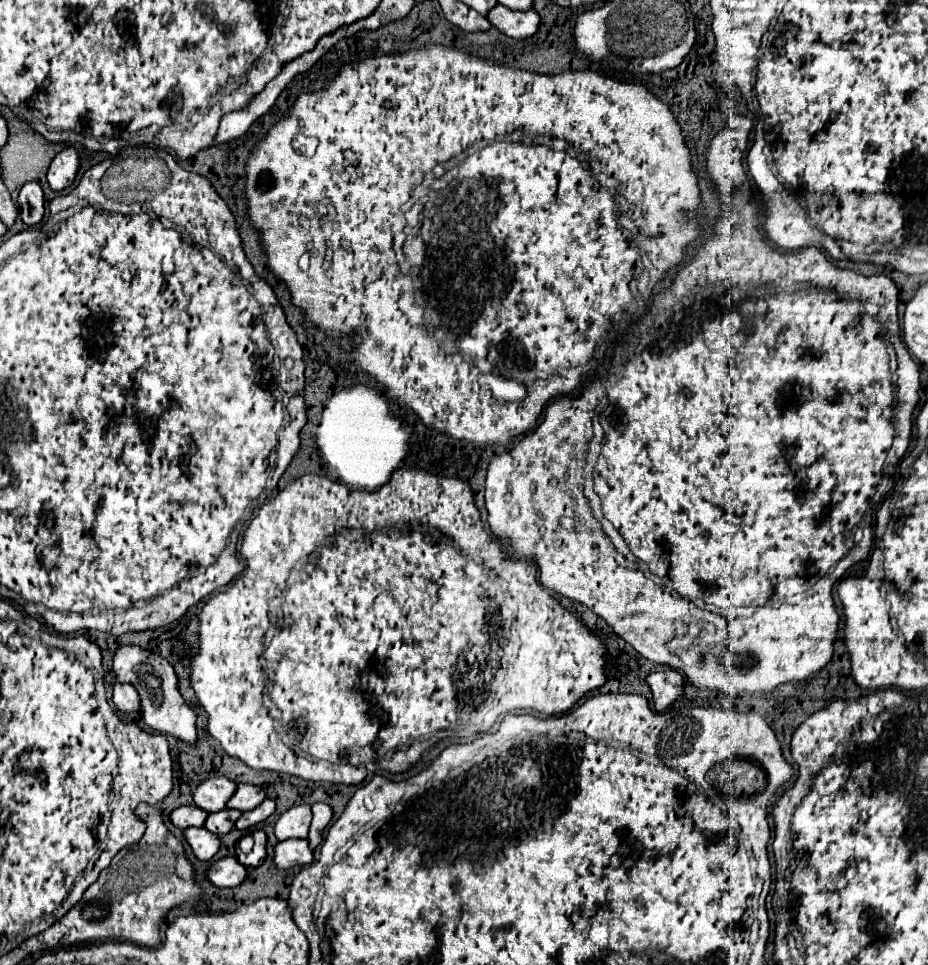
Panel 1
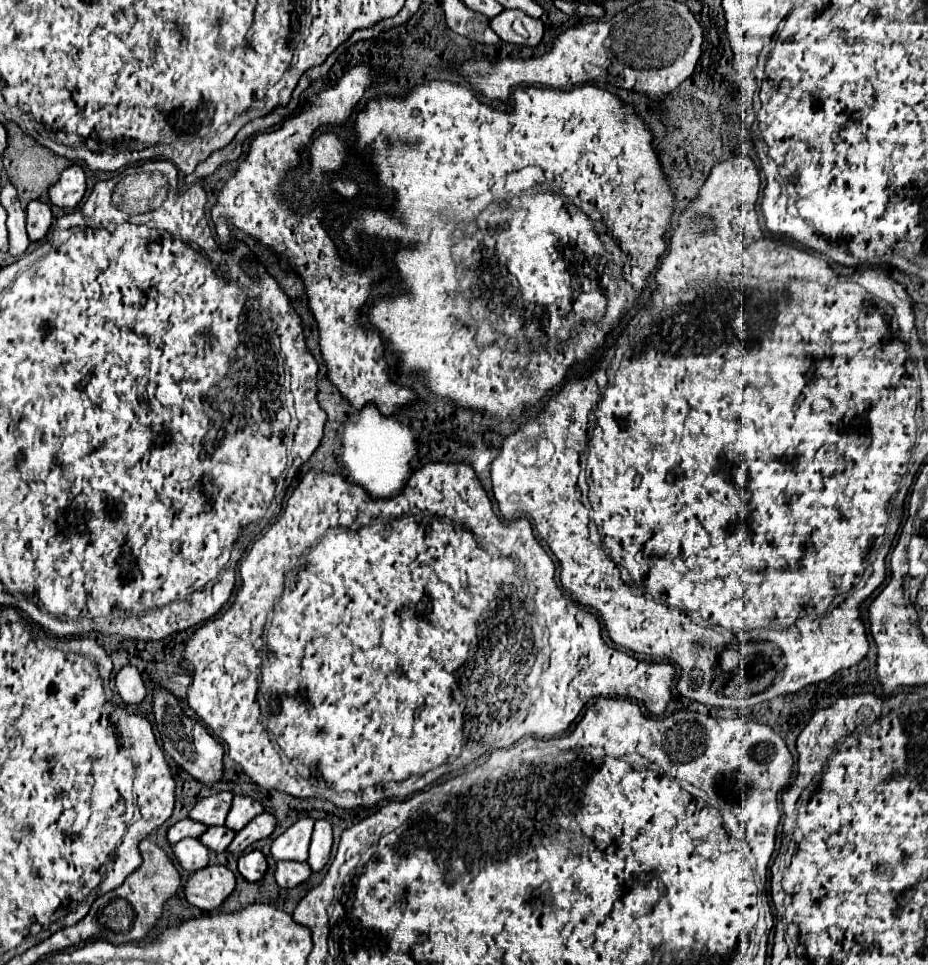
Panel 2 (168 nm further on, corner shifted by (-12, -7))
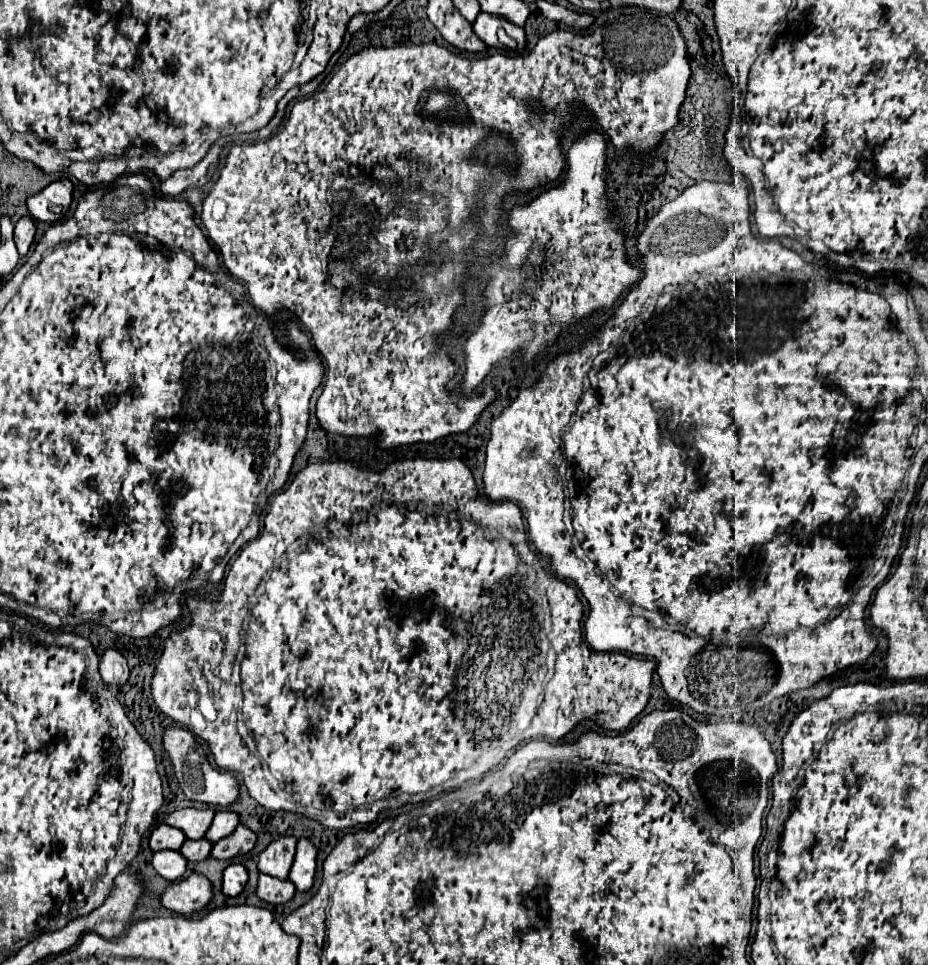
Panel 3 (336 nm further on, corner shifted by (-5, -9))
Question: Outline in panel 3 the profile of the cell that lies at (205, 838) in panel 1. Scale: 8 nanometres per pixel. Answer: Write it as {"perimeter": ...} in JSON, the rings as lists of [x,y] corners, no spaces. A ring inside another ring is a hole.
{"perimeter":[[[157,851],[151,859],[155,871],[167,881],[177,881],[183,877],[187,869],[187,859],[179,855],[179,851]]]}

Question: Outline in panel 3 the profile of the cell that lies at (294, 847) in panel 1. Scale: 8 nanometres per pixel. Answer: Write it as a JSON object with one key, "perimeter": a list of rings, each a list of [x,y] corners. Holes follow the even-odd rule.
{"perimeter":[[[259,875],[257,895],[273,905],[287,903],[295,893],[295,887],[289,879],[273,879],[271,875]]]}

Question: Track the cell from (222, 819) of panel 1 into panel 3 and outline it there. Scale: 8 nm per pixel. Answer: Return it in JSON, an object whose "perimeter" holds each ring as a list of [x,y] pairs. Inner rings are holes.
{"perimeter":[[[203,837],[203,839],[199,839],[199,841],[187,839],[179,851],[181,851],[181,855],[183,855],[187,861],[203,861],[203,859],[209,857],[211,847],[213,847],[213,843]]]}

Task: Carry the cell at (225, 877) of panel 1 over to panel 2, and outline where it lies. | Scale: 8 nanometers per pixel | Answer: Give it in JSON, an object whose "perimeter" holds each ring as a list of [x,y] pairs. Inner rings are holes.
{"perimeter":[[[208,865],[196,871],[184,885],[184,897],[190,905],[212,911],[222,905],[222,901],[234,891],[236,877],[224,865]]]}

